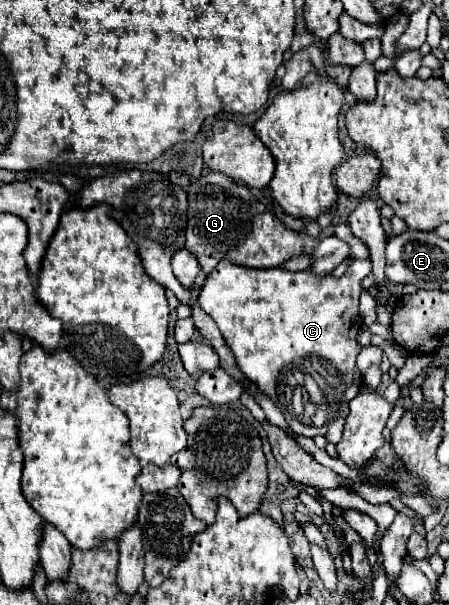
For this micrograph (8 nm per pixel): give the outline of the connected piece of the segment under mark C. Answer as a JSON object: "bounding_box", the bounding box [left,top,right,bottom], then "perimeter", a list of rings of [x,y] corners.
{"bounding_box":[199,259,371,443],"perimeter":[[[365,259],[365,261],[351,261],[347,265],[347,271],[341,279],[335,279],[335,277],[323,277],[323,279],[303,279],[303,271],[285,271],[281,267],[273,267],[273,269],[245,269],[241,265],[235,265],[235,263],[229,263],[229,261],[221,261],[215,271],[207,277],[201,293],[199,293],[199,305],[201,309],[217,323],[225,343],[229,345],[235,361],[237,361],[237,367],[239,371],[251,381],[255,383],[265,395],[269,395],[273,399],[273,403],[281,409],[281,413],[285,415],[285,421],[287,425],[297,433],[297,435],[303,435],[303,437],[315,437],[315,435],[323,435],[327,441],[331,443],[337,443],[341,441],[341,433],[343,433],[343,425],[345,425],[345,419],[349,415],[349,401],[361,391],[361,379],[359,375],[355,373],[357,367],[355,367],[355,359],[361,351],[359,343],[357,343],[357,333],[359,333],[359,327],[361,327],[361,321],[359,321],[359,295],[361,295],[361,279],[367,277],[371,273],[371,263]]]}

